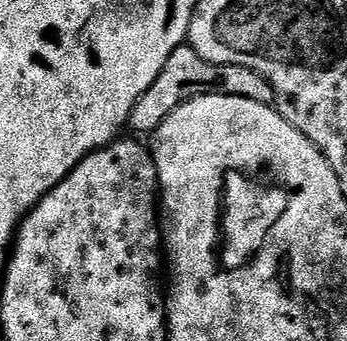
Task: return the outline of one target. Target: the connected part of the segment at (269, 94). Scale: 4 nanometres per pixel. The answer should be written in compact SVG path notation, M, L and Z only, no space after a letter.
M184 46L169 54L169 62L165 62L161 74L157 74L157 82L153 82L153 86L149 86L145 94L141 94L137 106L133 106L129 121L130 131L148 132L148 134L158 132L161 122L165 122L165 118L169 118L173 110L198 96L240 96L269 105L274 105L275 102L273 86L261 74L245 66L214 64L201 58L197 50Z

